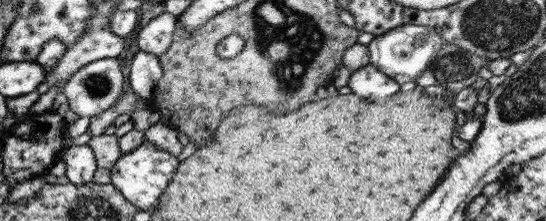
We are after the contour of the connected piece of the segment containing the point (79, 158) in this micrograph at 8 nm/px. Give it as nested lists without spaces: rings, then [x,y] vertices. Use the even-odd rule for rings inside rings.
[[[89,144],[72,145],[64,150],[60,160],[66,165],[66,178],[72,184],[90,183],[97,170],[96,155]]]

